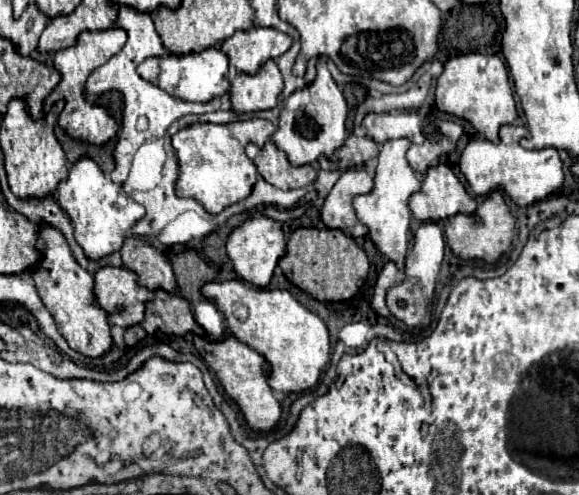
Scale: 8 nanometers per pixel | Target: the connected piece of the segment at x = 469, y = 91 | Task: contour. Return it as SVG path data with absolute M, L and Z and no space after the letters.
M467 53L457 55L445 63L437 79L435 103L441 111L467 119L491 143L499 143L499 127L513 123L517 117L513 88L503 59L495 54Z

